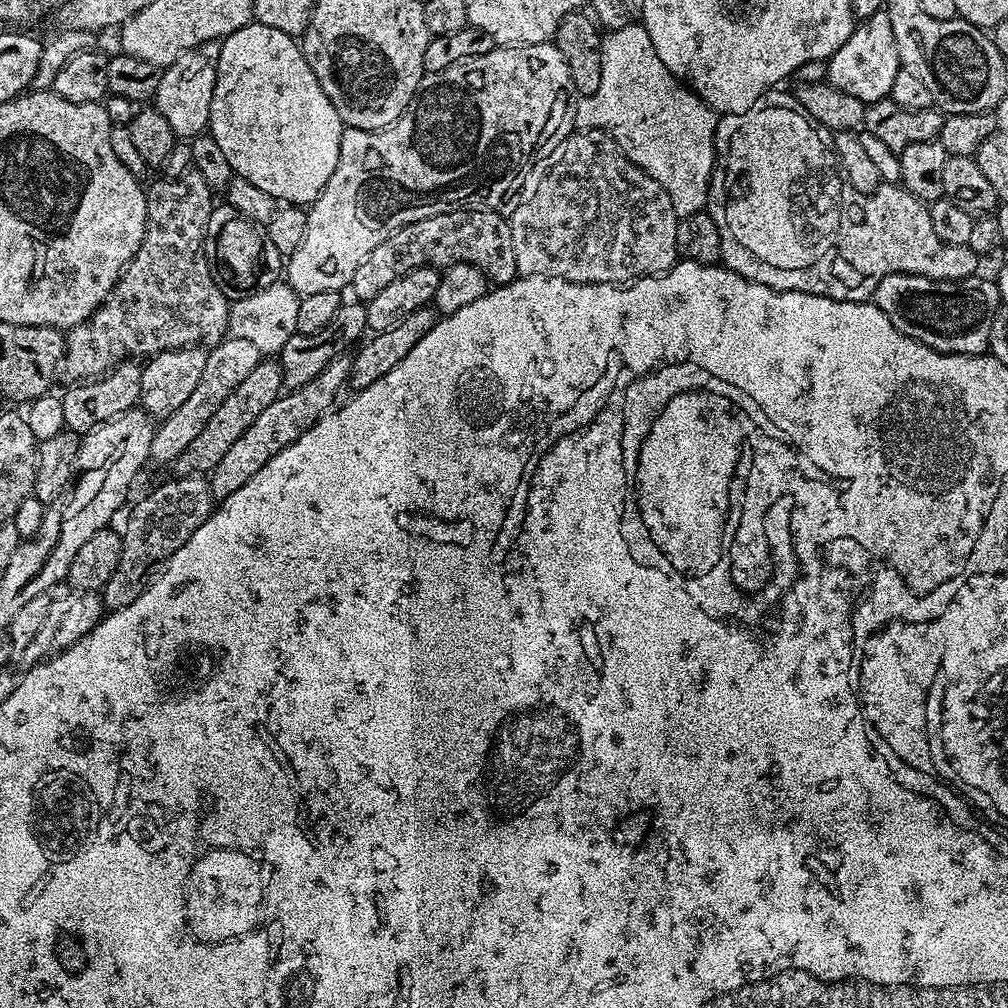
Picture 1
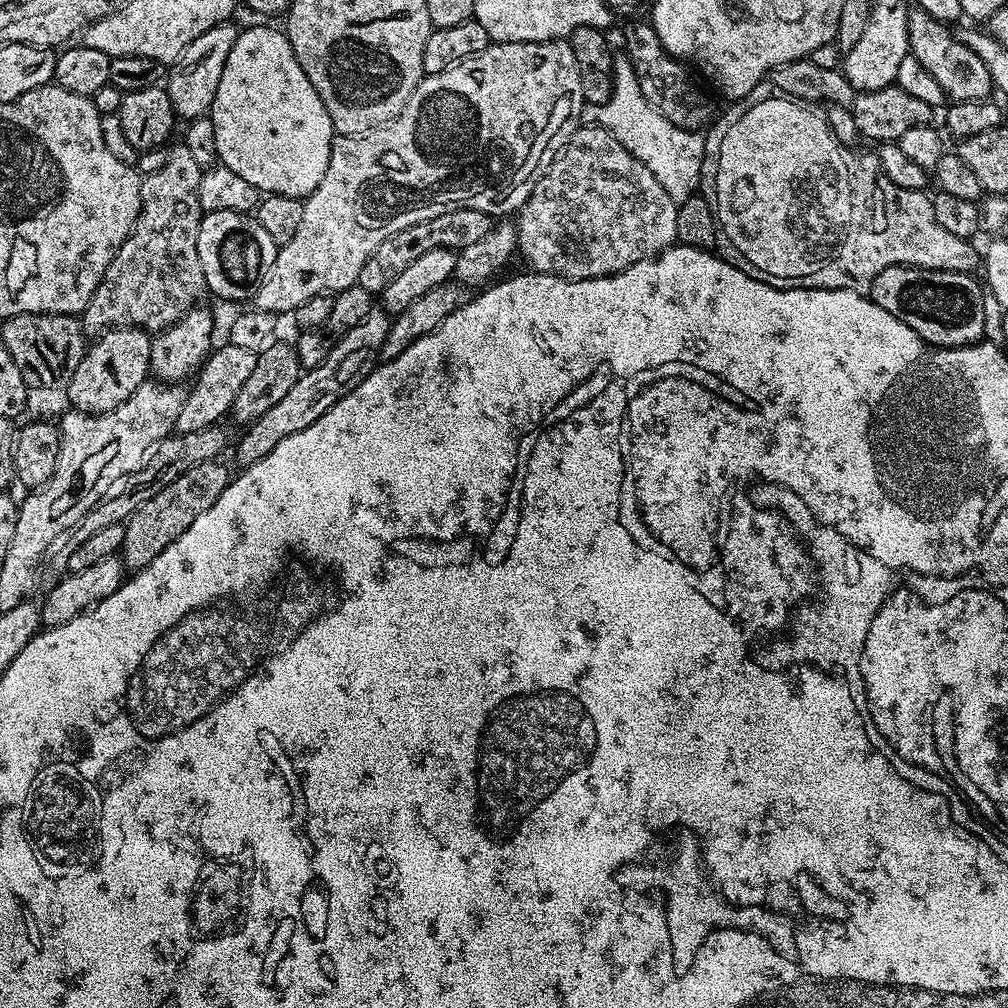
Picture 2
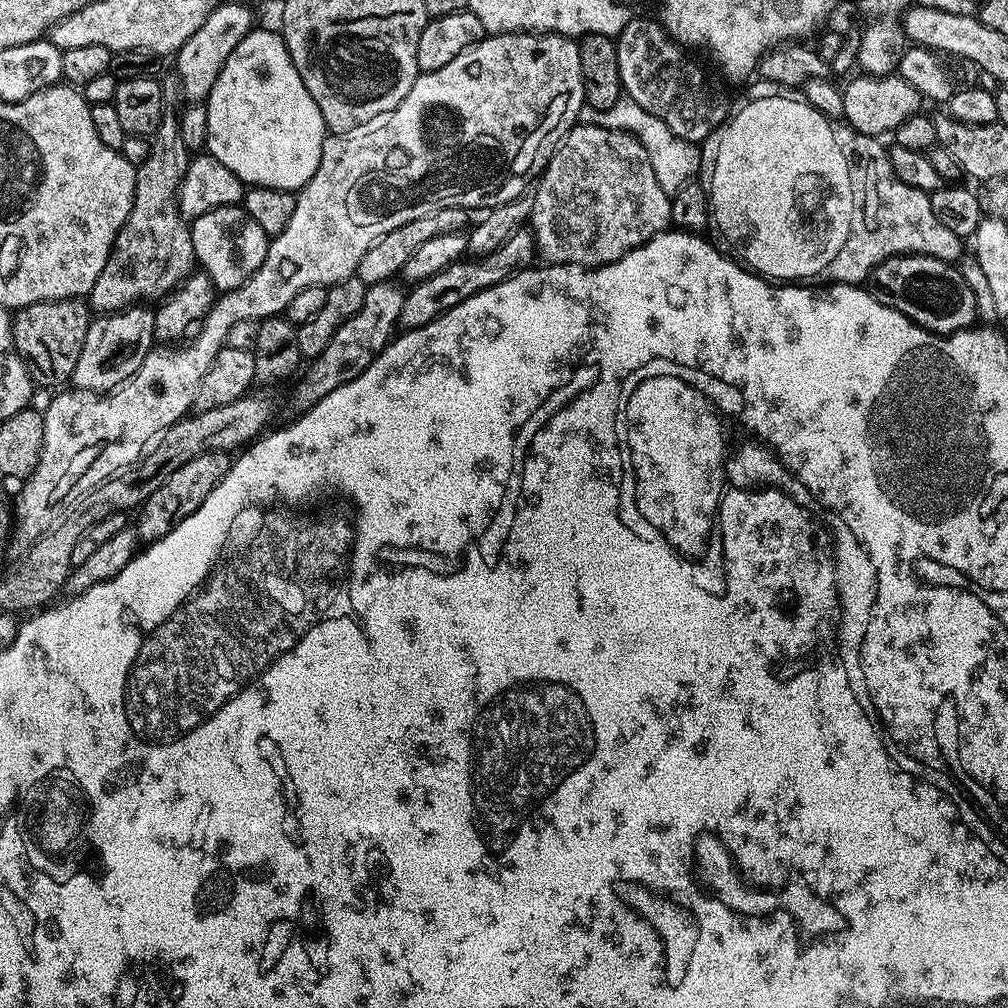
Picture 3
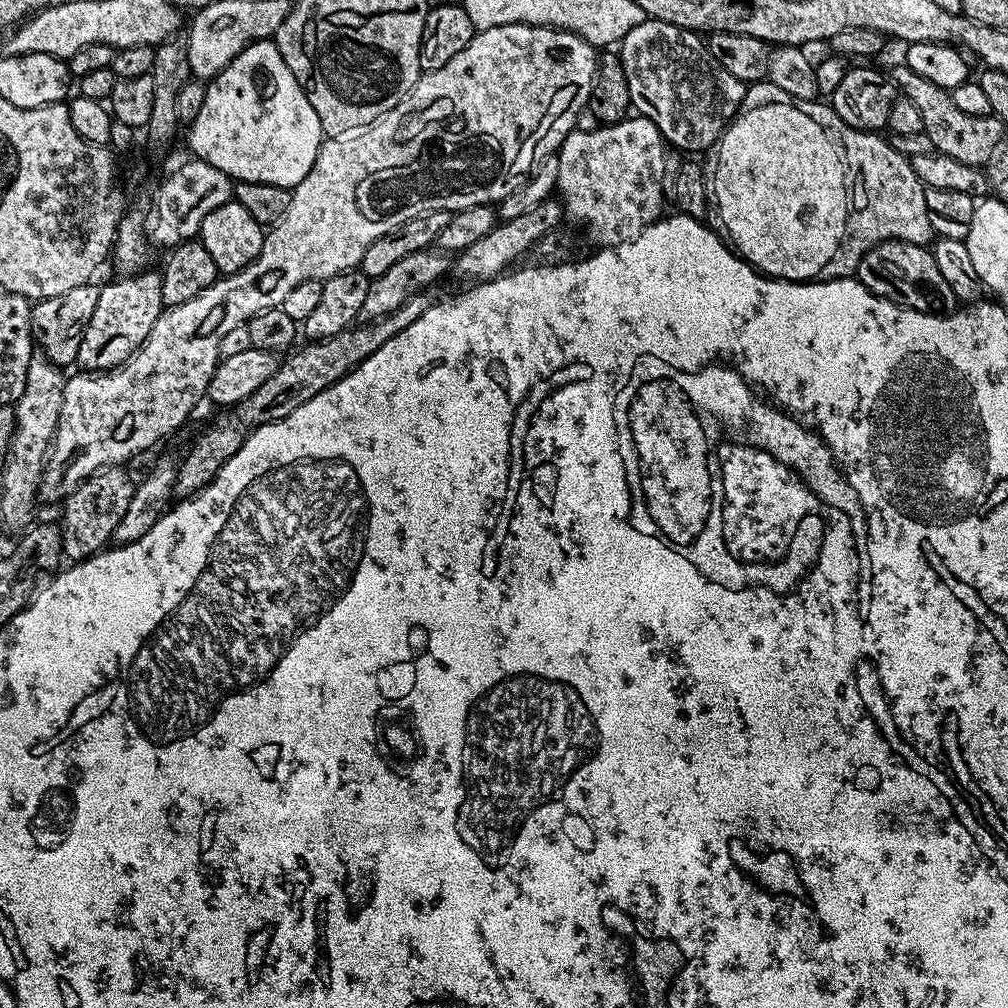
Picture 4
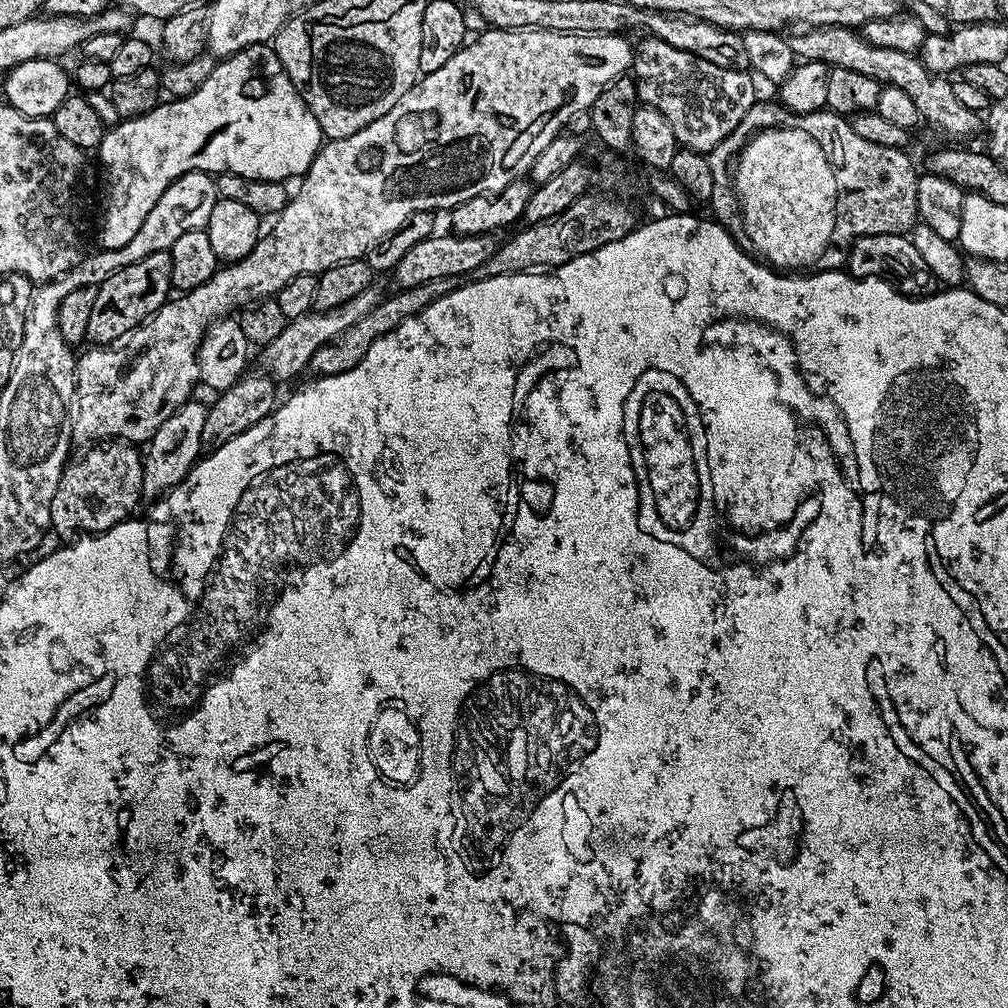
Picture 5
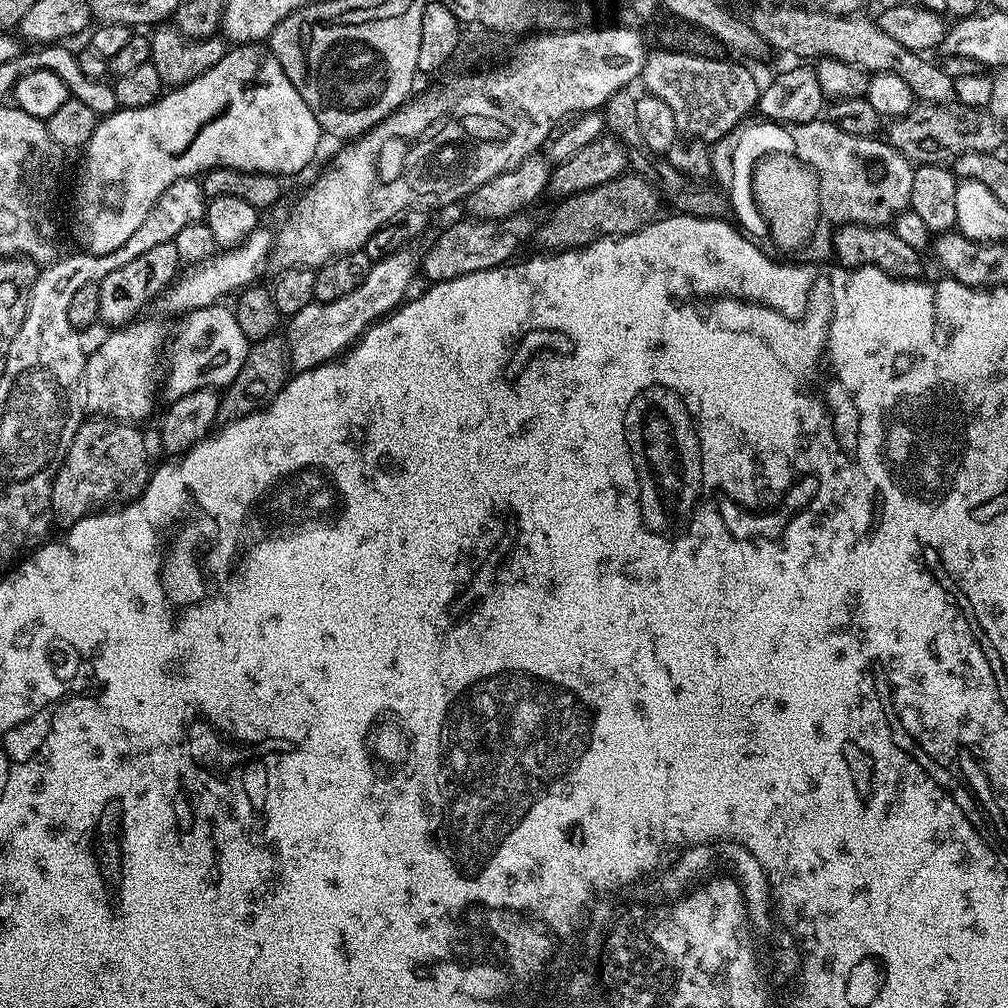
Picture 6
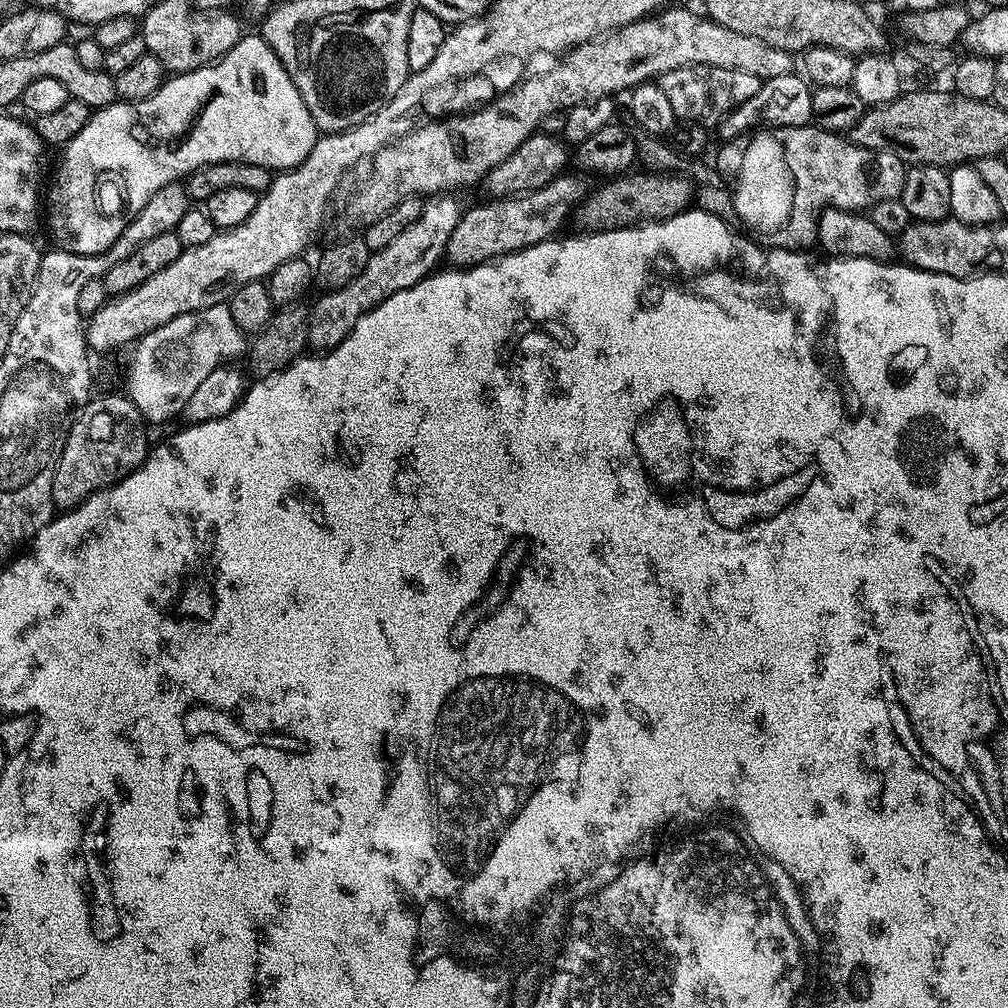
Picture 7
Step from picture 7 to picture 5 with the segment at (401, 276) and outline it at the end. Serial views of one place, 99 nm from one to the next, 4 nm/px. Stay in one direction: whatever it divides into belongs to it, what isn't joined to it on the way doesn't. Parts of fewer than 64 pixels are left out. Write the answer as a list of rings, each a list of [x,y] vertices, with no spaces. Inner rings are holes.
[[[369,286],[366,290],[362,290],[362,294],[350,298],[350,302],[346,302],[334,310],[322,313],[313,310],[306,316],[299,316],[288,321],[282,334],[278,334],[278,338],[274,338],[274,342],[263,345],[261,352],[264,353],[260,356],[260,364],[264,368],[261,369],[277,382],[294,379],[300,371],[303,373],[307,369],[310,358],[314,358],[317,350],[322,350],[322,346],[326,346],[326,342],[338,338],[338,334],[342,334],[342,330],[354,326],[360,318],[366,318],[366,314],[370,314],[381,299],[382,292],[379,292],[376,286]]]

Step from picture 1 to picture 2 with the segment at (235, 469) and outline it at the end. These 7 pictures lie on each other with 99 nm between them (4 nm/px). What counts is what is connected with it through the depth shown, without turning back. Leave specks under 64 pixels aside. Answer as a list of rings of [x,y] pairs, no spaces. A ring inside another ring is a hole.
[[[373,306],[370,314],[366,314],[366,318],[362,318],[362,322],[358,322],[358,326],[354,326],[354,330],[349,330],[336,343],[334,350],[326,354],[322,366],[307,369],[277,404],[270,406],[266,414],[262,414],[243,429],[240,441],[237,444],[235,441],[234,444],[236,460],[240,466],[247,466],[266,458],[266,454],[270,454],[270,450],[274,450],[274,446],[278,446],[282,438],[290,438],[290,434],[306,430],[306,426],[318,422],[318,418],[322,418],[322,414],[326,414],[330,406],[337,404],[341,396],[353,392],[371,374],[373,368],[377,367],[382,342],[386,342],[386,334],[391,325],[392,321],[383,307]]]

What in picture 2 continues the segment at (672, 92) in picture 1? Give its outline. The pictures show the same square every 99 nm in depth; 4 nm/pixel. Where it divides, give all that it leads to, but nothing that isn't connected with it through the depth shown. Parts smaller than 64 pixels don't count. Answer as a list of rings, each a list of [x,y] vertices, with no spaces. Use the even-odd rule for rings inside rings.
[[[627,58],[615,61],[612,74],[612,96],[605,104],[588,104],[582,113],[585,121],[605,128],[670,194],[674,201],[682,201],[697,195],[701,187],[702,162],[704,161],[704,136],[699,131],[690,128],[674,126],[662,114],[658,114],[648,105],[642,90],[638,86],[638,78],[632,69],[632,63]]]

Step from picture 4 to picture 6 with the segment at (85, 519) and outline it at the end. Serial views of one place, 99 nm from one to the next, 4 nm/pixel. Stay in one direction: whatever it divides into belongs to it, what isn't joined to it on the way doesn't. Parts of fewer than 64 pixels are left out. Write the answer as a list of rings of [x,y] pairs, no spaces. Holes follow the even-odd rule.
[[[101,414],[78,426],[78,434],[74,434],[74,442],[70,442],[70,450],[52,483],[52,515],[57,525],[77,524],[84,516],[143,492],[150,475],[148,444],[136,428],[135,423]]]

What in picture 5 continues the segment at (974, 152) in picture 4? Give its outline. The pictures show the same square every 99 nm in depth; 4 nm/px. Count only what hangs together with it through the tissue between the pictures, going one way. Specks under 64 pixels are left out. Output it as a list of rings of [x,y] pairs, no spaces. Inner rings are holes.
[[[826,26],[825,28],[808,28],[801,36],[792,36],[792,53],[801,61],[817,60],[832,68],[855,70],[858,74],[866,74],[874,78],[882,86],[898,86],[918,106],[921,121],[932,128],[937,128],[952,142],[968,142],[971,136],[981,135],[982,116],[974,110],[966,110],[958,98],[954,98],[952,80],[947,75],[926,70],[919,55],[902,50],[886,50],[883,46],[870,46],[866,38],[860,36],[854,28],[842,26]]]

